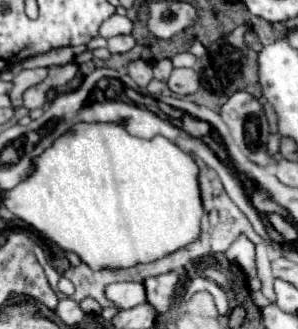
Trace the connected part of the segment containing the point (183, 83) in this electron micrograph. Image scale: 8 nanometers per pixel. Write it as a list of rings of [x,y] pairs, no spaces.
[[[175,68],[167,80],[167,86],[173,94],[187,96],[199,88],[199,76],[193,68]]]

